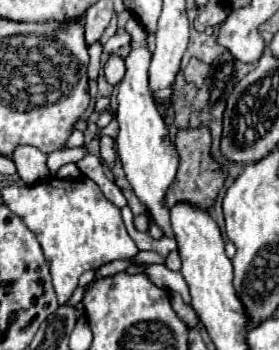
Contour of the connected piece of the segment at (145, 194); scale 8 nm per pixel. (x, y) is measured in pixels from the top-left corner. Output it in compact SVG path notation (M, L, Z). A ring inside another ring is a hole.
M131 20L125 26L127 34L131 36L131 52L125 56L125 78L119 84L119 92L117 92L117 122L119 122L119 134L115 138L117 144L117 154L119 160L123 164L123 170L127 174L127 180L133 188L133 192L137 194L137 198L149 208L155 224L159 224L165 230L165 236L173 236L171 232L171 224L169 224L169 210L163 208L163 196L167 192L167 188L171 186L171 182L175 180L175 172L177 172L177 150L171 144L165 144L165 138L169 134L165 120L161 118L155 102L151 100L151 92L147 86L147 68L149 68L149 60L151 60L151 50L147 48L147 32L145 28Z

